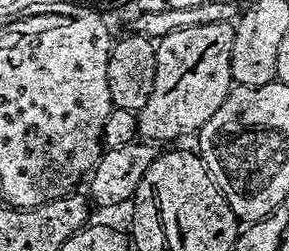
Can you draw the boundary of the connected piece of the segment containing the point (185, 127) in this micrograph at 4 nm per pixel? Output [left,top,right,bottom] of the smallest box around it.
[136,21,234,143]

